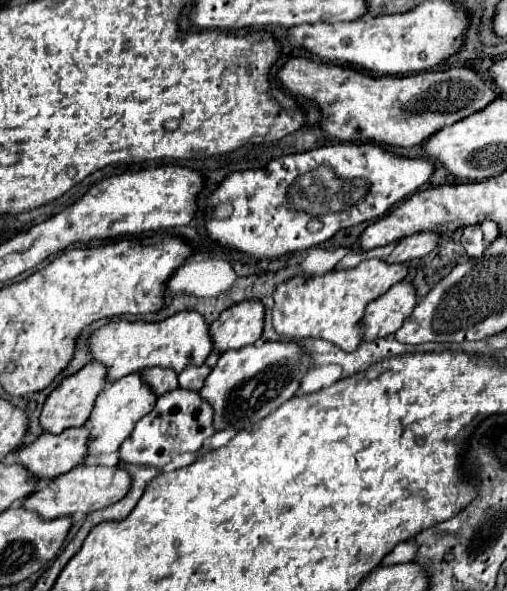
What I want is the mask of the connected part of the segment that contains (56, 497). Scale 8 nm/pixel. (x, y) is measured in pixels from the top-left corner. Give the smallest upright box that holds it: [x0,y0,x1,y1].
[25,465,131,519]

